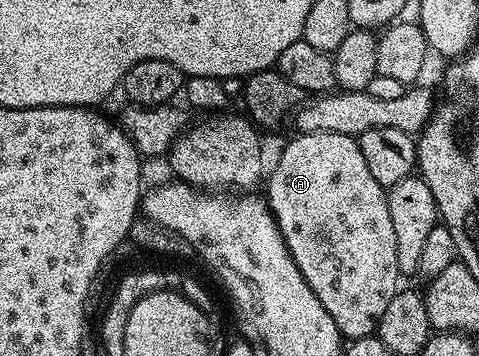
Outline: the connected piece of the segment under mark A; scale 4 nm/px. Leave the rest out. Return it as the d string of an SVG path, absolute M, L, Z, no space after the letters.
M296 133L294 135L295 139L284 148L279 154L279 159L275 162L275 167L270 167L269 173L265 178L265 186L267 182L267 194L265 193L265 201L267 207L271 210L271 215L275 218L275 223L277 228L281 232L281 236L285 240L285 244L289 248L289 252L293 256L293 260L297 264L297 268L301 272L301 276L305 276L305 280L309 284L309 288L313 288L313 296L317 296L317 300L321 300L321 305L325 308L325 312L329 312L329 316L333 316L333 324L337 324L340 334L343 335L344 339L351 340L356 336L361 338L372 337L378 331L379 321L381 320L382 314L385 312L385 308L389 305L389 300L393 300L396 290L400 289L401 286L401 275L399 272L399 265L397 264L397 236L393 233L393 220L389 216L389 204L387 203L387 190L381 184L377 184L377 179L369 172L369 168L365 165L365 156L361 156L361 148L359 147L358 141L355 138L350 138L349 136L341 136L340 134L301 134Z

